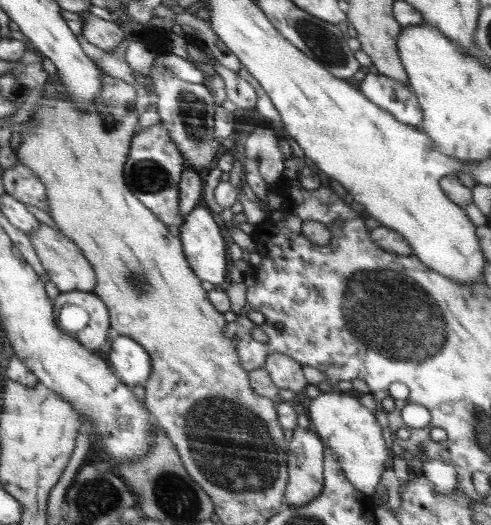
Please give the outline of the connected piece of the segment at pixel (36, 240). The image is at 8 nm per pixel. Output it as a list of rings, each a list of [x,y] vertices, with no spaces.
[[[41,222],[39,229],[28,236],[43,269],[61,293],[72,291],[93,292],[97,286],[97,274],[79,246],[75,245],[75,242],[71,241],[64,233],[57,232],[57,230],[53,230]]]

